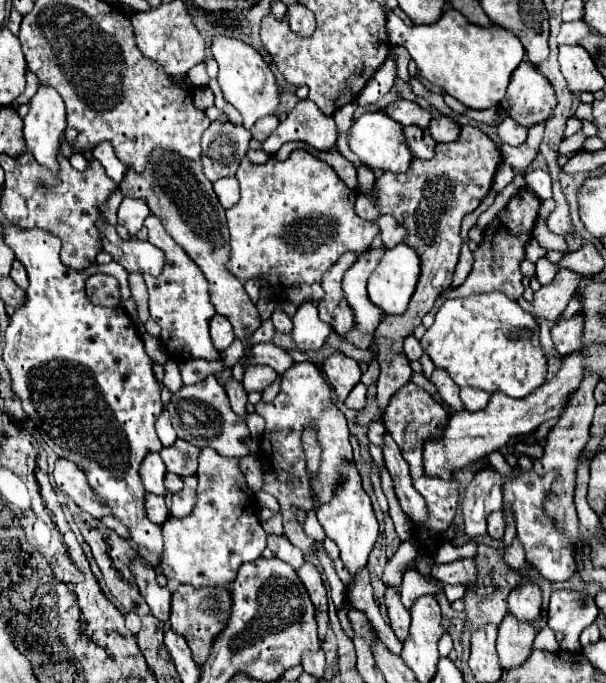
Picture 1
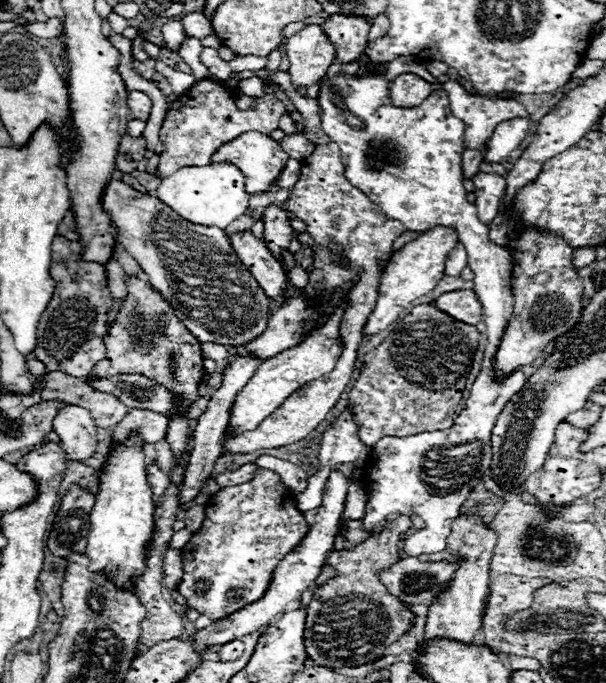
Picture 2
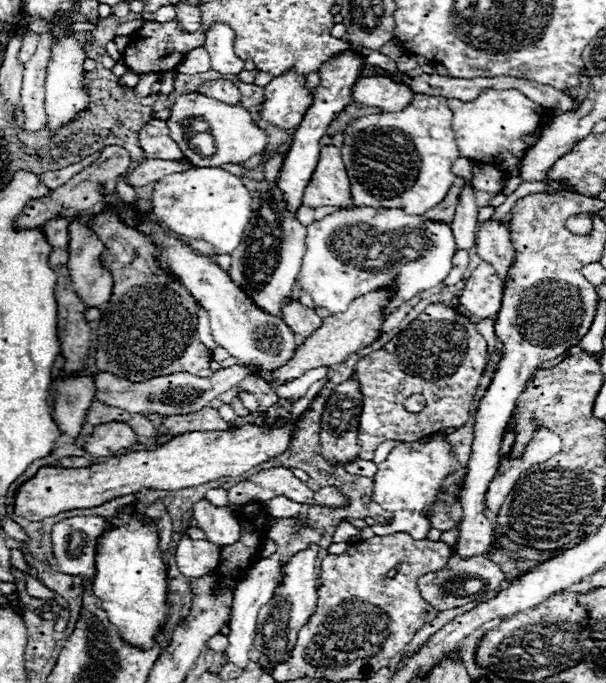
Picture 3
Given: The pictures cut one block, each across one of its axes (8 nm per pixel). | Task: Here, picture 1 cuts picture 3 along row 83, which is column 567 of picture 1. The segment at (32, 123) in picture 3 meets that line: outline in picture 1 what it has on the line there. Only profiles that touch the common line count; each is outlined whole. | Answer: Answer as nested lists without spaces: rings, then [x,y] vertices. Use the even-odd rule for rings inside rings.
[[[574,20],[574,22],[566,22],[562,24],[562,28],[557,35],[559,45],[576,45],[582,38],[586,38],[590,32],[588,24],[584,20]]]

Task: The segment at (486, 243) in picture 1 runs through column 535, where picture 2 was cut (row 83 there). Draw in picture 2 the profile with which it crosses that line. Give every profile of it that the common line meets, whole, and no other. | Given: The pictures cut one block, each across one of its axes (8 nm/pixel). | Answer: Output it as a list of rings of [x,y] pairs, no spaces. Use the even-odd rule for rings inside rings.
[[[198,80],[186,94],[178,96],[170,104],[170,110],[160,130],[160,140],[166,144],[166,152],[158,158],[158,172],[166,178],[184,166],[210,164],[214,152],[222,144],[238,138],[244,132],[262,132],[270,136],[278,128],[278,122],[284,114],[286,106],[274,96],[266,94],[262,98],[254,98],[252,108],[240,110],[234,104],[234,94],[222,84],[222,80]]]

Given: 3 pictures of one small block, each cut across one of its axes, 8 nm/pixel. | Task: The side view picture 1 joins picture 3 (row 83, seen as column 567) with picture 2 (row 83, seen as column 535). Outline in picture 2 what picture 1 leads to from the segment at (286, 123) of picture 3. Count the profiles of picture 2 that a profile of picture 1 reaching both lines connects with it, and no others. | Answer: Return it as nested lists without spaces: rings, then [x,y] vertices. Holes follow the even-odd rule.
[[[310,24],[286,40],[286,58],[294,86],[316,84],[336,60],[334,44],[318,24]]]

